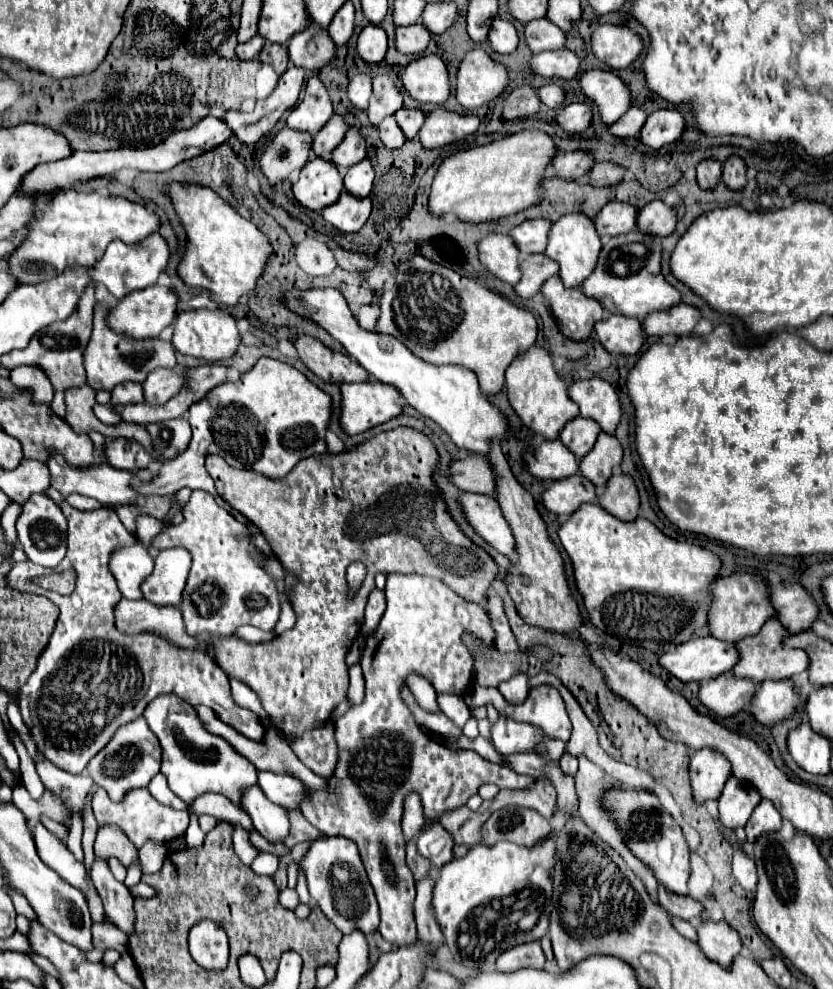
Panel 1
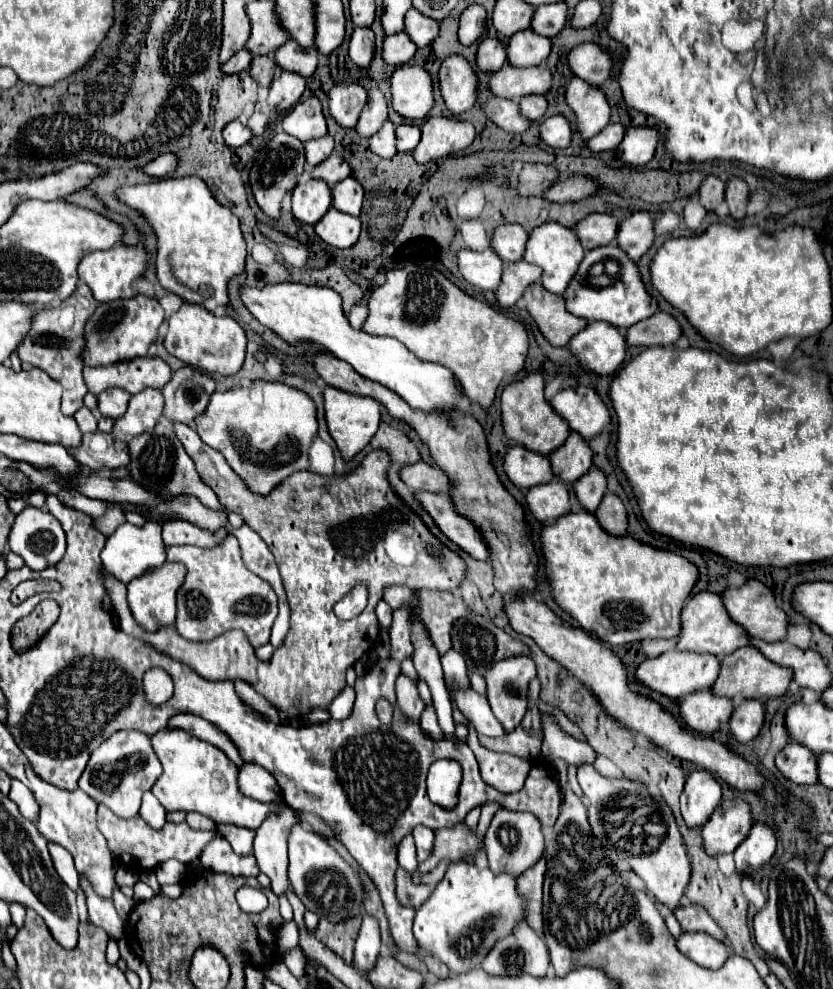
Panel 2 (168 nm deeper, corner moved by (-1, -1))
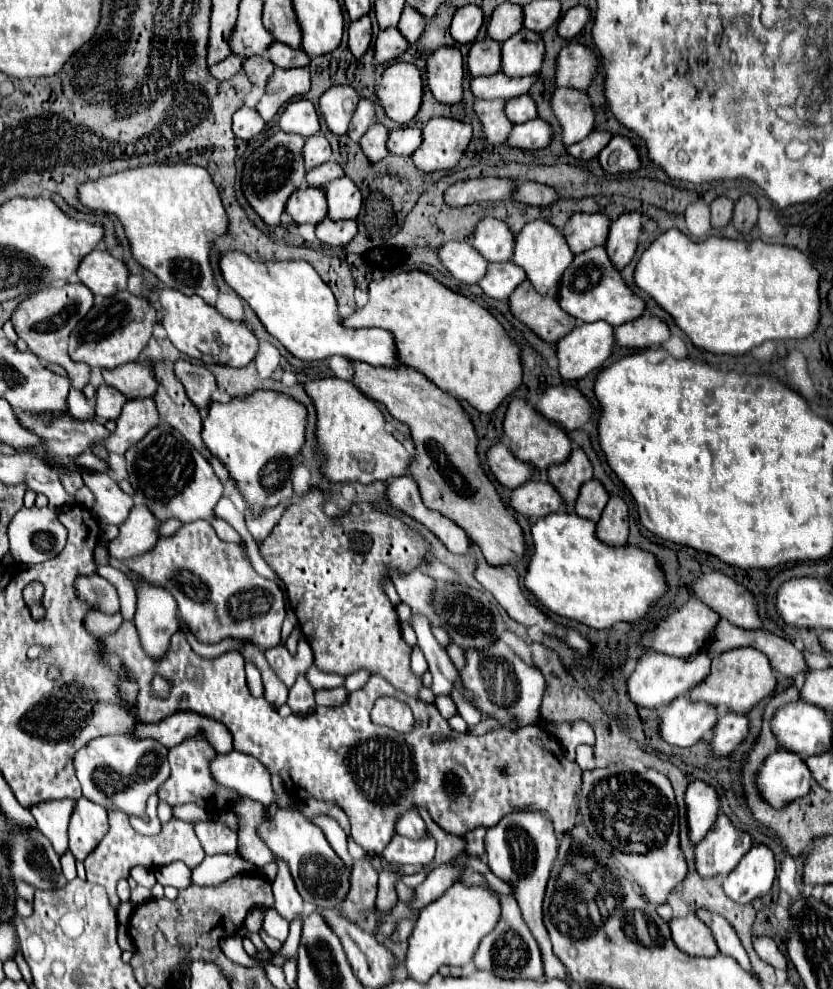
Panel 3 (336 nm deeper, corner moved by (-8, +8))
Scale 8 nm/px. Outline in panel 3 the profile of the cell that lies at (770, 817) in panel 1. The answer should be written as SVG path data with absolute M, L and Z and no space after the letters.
M759 843L753 845L743 861L727 875L723 889L727 897L737 903L749 903L757 897L763 897L775 881L775 855L773 851Z

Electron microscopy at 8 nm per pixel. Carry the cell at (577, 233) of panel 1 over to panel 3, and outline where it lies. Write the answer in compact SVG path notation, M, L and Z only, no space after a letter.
M535 219L531 223L527 223L515 237L515 253L513 253L513 261L523 267L527 271L529 281L535 285L535 289L539 293L545 295L557 295L559 291L559 281L567 269L567 265L571 265L573 261L573 253L567 245L567 239L563 237L561 229L551 225L549 221L543 219Z

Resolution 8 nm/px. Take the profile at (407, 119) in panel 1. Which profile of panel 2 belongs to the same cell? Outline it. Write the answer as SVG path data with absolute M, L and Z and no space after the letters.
M398 126L396 128L396 150L398 152L414 152L420 142L418 126Z

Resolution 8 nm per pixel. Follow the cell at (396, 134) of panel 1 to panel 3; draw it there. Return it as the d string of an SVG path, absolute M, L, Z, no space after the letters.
M381 123L369 127L369 131L363 135L363 139L359 141L359 145L363 147L365 155L369 161L381 161L383 157L389 155L389 149L387 149L387 137L389 137L389 129Z

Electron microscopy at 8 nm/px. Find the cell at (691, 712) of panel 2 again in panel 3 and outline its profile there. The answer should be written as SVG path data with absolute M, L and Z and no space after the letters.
M677 697L667 709L659 711L661 737L679 747L691 747L697 741L709 741L717 721L717 709L703 705L703 701L687 701Z

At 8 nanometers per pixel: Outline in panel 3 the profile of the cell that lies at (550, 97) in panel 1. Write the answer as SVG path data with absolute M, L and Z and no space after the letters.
M527 93L527 95L509 99L505 105L505 113L513 123L525 123L525 121L537 117L537 105L535 105L533 97Z

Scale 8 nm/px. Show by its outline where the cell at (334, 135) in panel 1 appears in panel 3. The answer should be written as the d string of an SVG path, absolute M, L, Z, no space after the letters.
M315 133L313 137L307 139L305 147L303 147L303 157L305 157L305 167L317 167L323 161L331 159L331 145L327 141L327 137L323 133Z

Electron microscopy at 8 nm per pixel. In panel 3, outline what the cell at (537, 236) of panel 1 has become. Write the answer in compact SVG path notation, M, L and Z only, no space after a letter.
M485 217L475 227L473 247L487 261L509 261L513 245L515 245L515 233L501 219Z

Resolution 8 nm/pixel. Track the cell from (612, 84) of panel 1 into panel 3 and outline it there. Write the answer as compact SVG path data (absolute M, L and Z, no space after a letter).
M557 89L551 107L563 127L563 143L573 145L585 139L595 127L595 111L587 91L583 89Z

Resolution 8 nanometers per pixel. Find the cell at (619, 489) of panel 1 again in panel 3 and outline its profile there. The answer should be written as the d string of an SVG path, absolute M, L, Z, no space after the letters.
M611 495L597 523L597 537L607 545L625 545L629 537L627 505L619 495Z

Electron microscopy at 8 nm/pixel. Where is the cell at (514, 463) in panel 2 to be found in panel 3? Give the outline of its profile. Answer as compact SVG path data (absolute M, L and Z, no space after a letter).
M497 443L487 451L487 463L495 475L495 479L505 487L519 487L527 479L533 479L537 469L533 465L527 465L525 461L519 461L515 455L511 455L509 445Z

